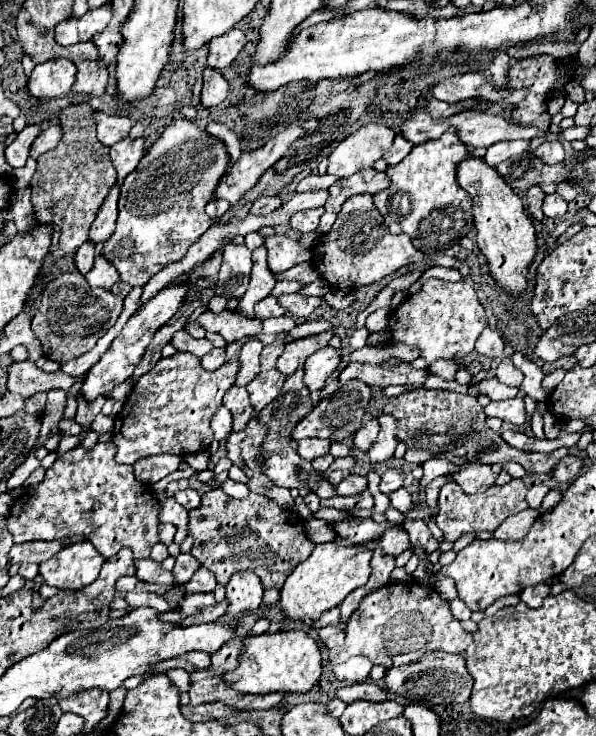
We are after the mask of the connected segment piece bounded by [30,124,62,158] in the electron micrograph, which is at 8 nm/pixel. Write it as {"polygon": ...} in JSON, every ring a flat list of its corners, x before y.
{"polygon":[[56,124,48,126,46,130,42,130,42,132,40,132,38,140,32,144,30,156,32,156,32,158,38,158,38,156,46,154,48,150,52,150,52,148,58,144,60,136,62,136,62,128,60,128,60,126,56,126]]}

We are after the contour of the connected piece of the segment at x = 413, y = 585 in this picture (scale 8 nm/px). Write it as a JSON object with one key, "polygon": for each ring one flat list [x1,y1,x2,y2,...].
{"polygon":[[418,582,386,584,360,600,346,626,344,646,330,652,330,662,340,664,350,656,362,654,370,658,372,664,392,668,412,664,420,660,422,654,434,650,460,654,470,644,472,634,462,628,460,620,450,612,450,604,442,600,434,588,420,586]]}

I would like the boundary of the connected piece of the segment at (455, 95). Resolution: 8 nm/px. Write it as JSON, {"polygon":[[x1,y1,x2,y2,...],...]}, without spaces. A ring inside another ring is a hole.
{"polygon":[[478,72,458,74,458,76,452,76,450,80,434,86,434,98,450,102,450,104,466,100,466,98,476,98,476,96,490,100,490,102,502,100,500,92]]}

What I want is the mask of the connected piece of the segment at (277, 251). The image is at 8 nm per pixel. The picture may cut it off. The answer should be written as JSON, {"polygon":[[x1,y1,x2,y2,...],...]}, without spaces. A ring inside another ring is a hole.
{"polygon":[[284,234,268,236,264,240,264,246,268,248,268,268,274,274,284,272,284,270,308,260,308,250]]}

